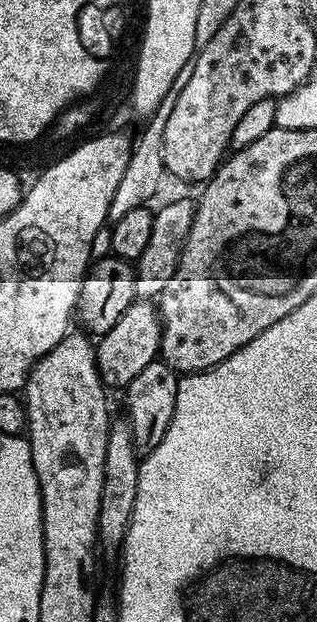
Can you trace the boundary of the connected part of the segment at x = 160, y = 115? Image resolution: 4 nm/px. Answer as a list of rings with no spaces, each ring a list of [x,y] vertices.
[[[195,59],[186,62],[182,72],[174,78],[170,86],[170,92],[163,97],[162,104],[159,108],[147,117],[147,122],[142,135],[137,136],[133,143],[133,150],[131,158],[128,161],[126,172],[123,173],[122,181],[118,184],[118,192],[114,192],[114,197],[111,200],[110,207],[107,209],[107,223],[109,225],[116,225],[126,216],[131,209],[147,205],[148,200],[153,195],[153,191],[157,188],[157,183],[165,172],[165,156],[163,155],[163,137],[165,136],[166,120],[173,111],[174,105],[178,102],[178,96],[181,94],[183,88],[186,88],[187,81],[190,80],[194,74]]]

